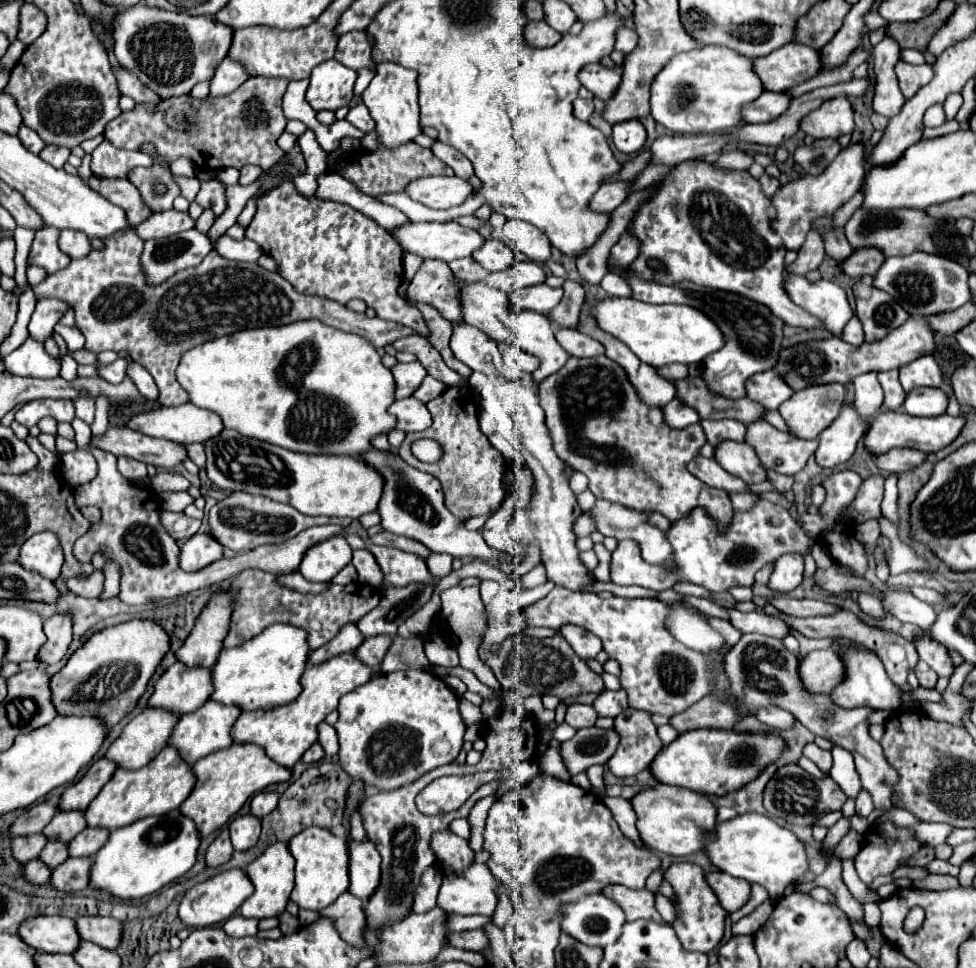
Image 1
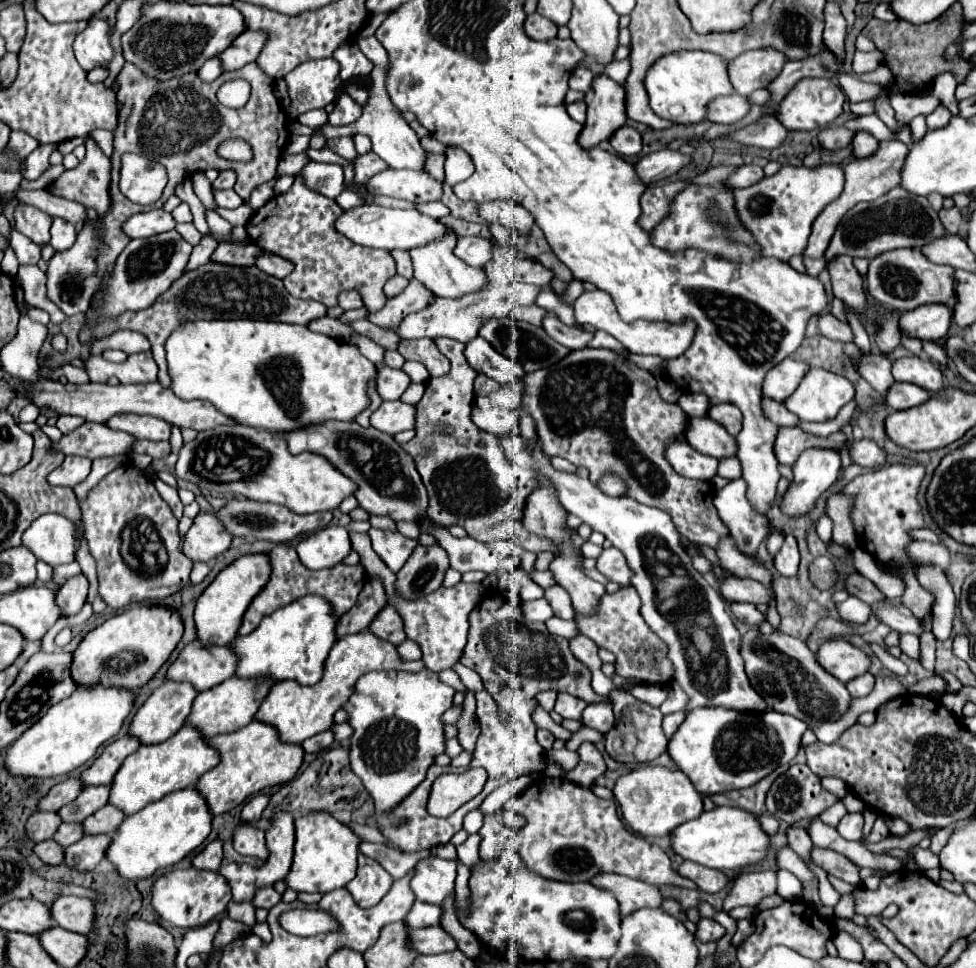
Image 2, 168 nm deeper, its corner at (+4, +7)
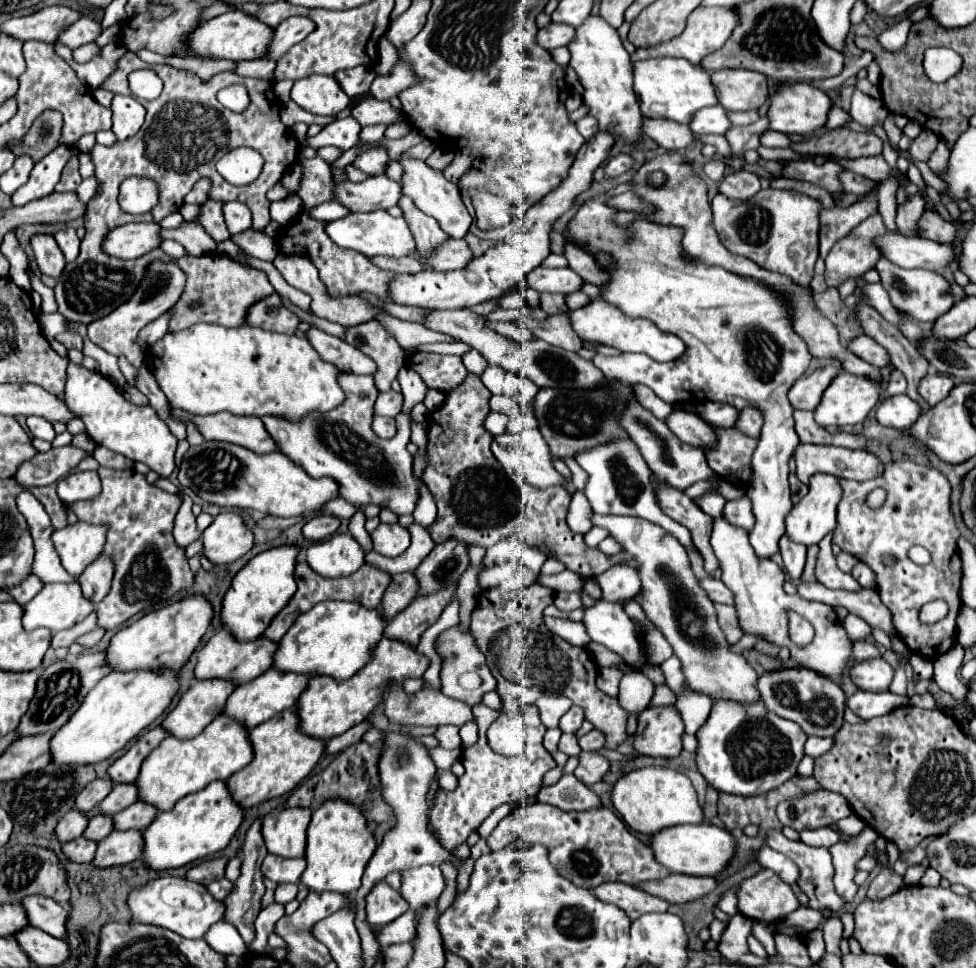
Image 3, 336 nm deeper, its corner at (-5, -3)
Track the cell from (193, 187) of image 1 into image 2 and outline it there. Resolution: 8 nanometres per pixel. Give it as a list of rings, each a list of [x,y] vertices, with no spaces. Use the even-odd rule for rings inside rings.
[[[244,204],[232,210],[217,207],[214,211],[224,219],[228,220],[228,222],[232,223],[233,226],[245,226],[250,220],[250,217],[255,213],[253,209],[251,210],[251,207]]]

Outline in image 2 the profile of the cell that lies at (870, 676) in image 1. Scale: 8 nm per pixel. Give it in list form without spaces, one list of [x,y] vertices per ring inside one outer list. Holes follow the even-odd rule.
[[[864,673],[864,675],[848,681],[846,689],[848,689],[848,693],[852,693],[852,697],[866,697],[872,693],[874,685],[876,685],[876,677],[872,673]]]

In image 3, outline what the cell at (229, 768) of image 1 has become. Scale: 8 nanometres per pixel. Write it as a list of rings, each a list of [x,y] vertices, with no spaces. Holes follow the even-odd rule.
[[[295,707],[285,709],[281,715],[275,715],[273,719],[257,725],[251,731],[251,743],[253,743],[253,761],[237,771],[227,783],[233,793],[233,797],[243,805],[243,807],[253,807],[265,799],[279,797],[283,793],[289,793],[295,789],[301,779],[305,779],[317,761],[321,759],[325,751],[325,741],[323,739],[311,739],[299,729],[297,721],[297,711]]]

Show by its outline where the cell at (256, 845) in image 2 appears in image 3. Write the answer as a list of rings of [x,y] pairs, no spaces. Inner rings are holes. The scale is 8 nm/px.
[[[269,853],[261,865],[261,871],[267,879],[271,879],[277,885],[281,885],[281,883],[297,883],[299,885],[299,879],[301,879],[301,873],[305,871],[305,865],[307,863],[303,857],[285,859],[285,857]]]

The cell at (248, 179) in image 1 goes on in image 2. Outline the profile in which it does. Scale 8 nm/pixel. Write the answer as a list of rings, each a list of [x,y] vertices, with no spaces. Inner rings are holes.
[[[226,169],[226,171],[222,171],[222,173],[218,175],[218,179],[212,183],[212,187],[214,187],[214,189],[232,189],[234,183],[236,183],[236,171]]]

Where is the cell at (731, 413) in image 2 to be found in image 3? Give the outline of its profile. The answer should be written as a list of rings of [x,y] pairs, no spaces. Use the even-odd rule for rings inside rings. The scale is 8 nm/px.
[[[747,407],[739,413],[739,421],[737,421],[737,429],[743,431],[745,435],[751,435],[751,437],[759,437],[761,433],[761,427],[763,427],[763,413],[755,407]]]

